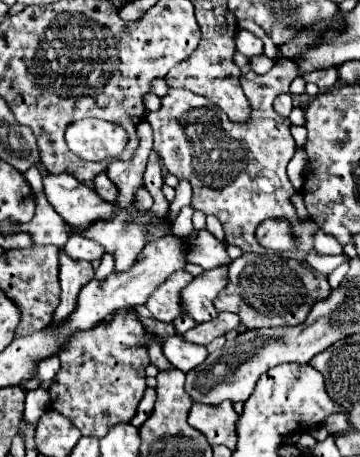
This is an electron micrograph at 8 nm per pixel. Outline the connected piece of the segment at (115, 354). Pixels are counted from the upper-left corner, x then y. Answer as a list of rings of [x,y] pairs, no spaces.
[[[137,312],[115,314],[111,322],[101,322],[99,328],[87,332],[87,336],[75,336],[67,344],[67,352],[59,356],[61,370],[55,376],[55,384],[49,388],[51,408],[67,416],[83,436],[103,438],[111,426],[129,422],[147,388],[145,368],[149,366],[147,342],[153,338]]]

